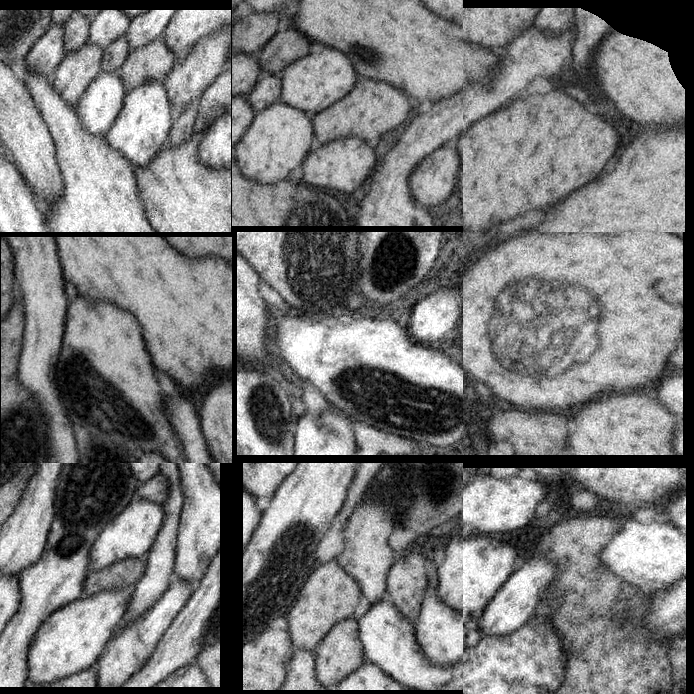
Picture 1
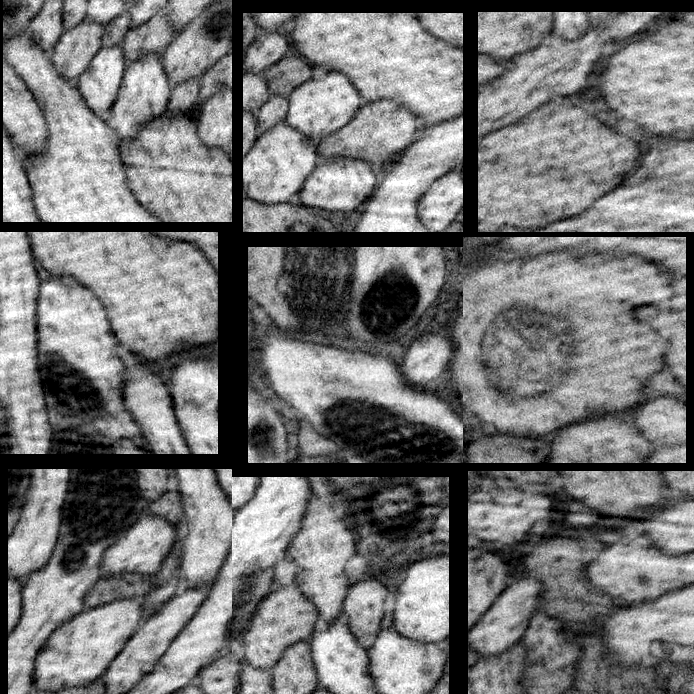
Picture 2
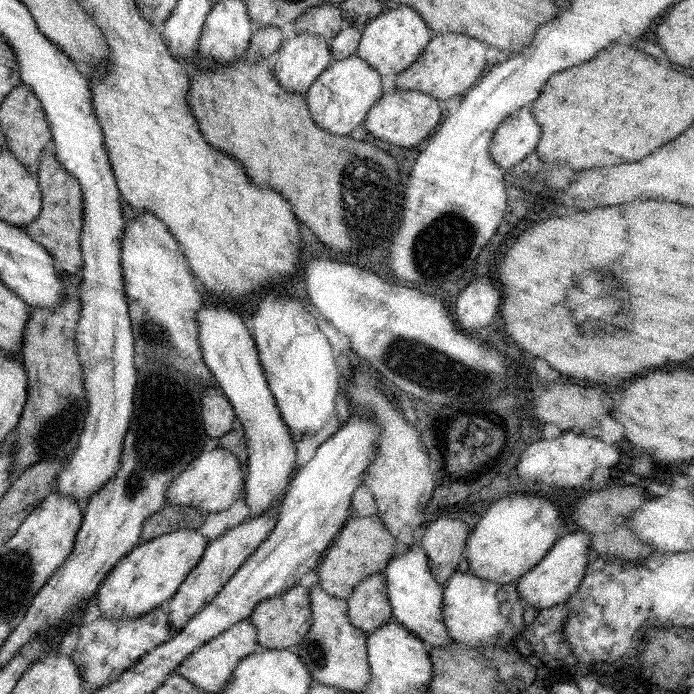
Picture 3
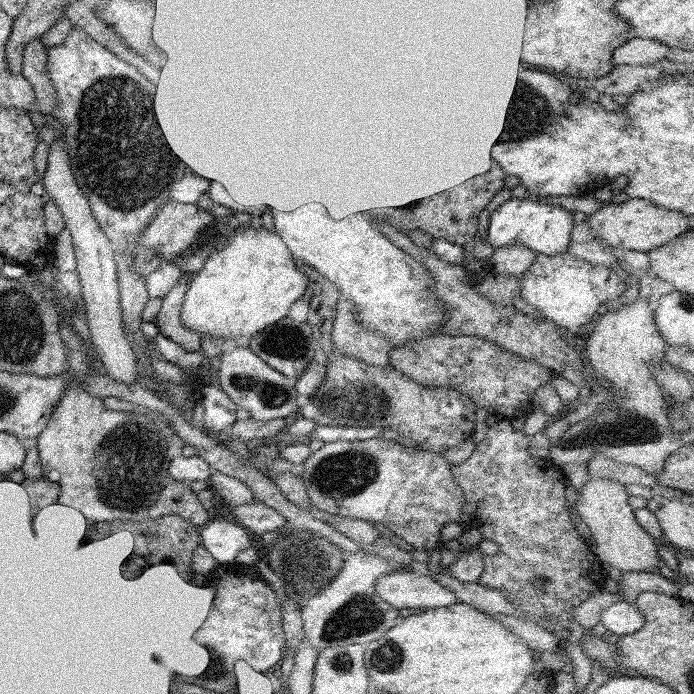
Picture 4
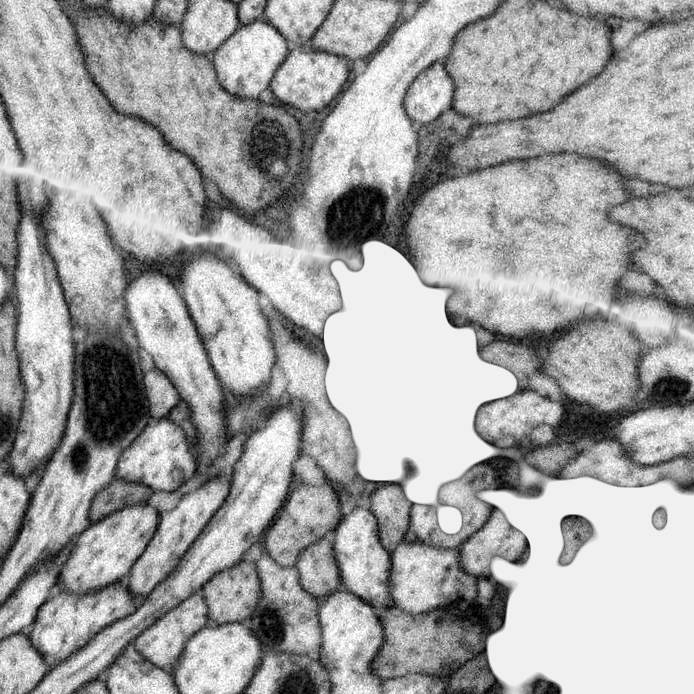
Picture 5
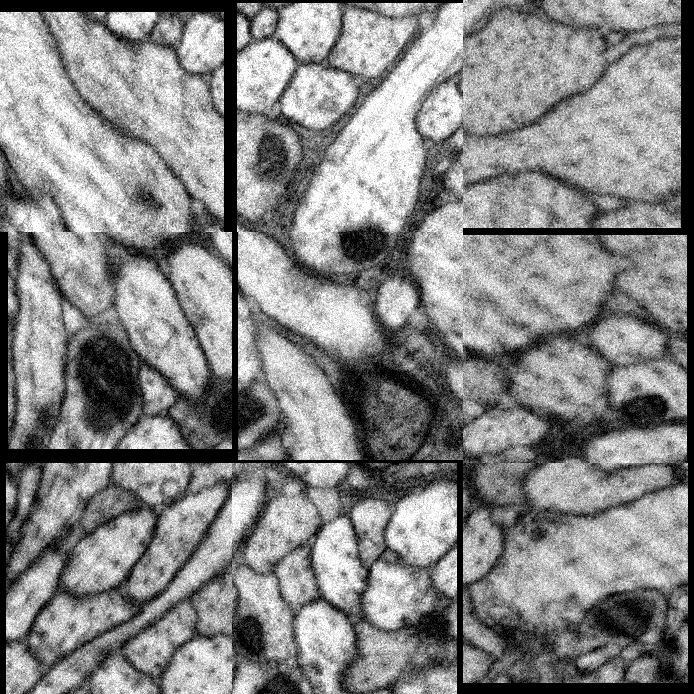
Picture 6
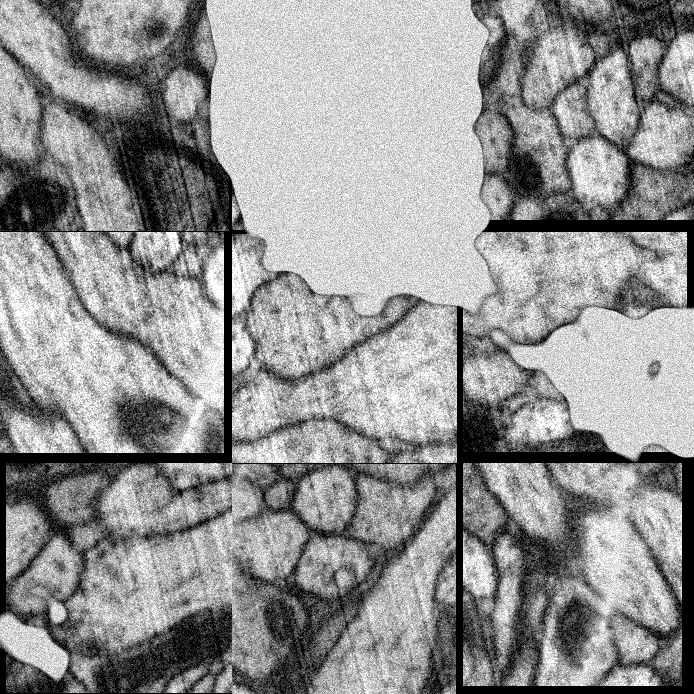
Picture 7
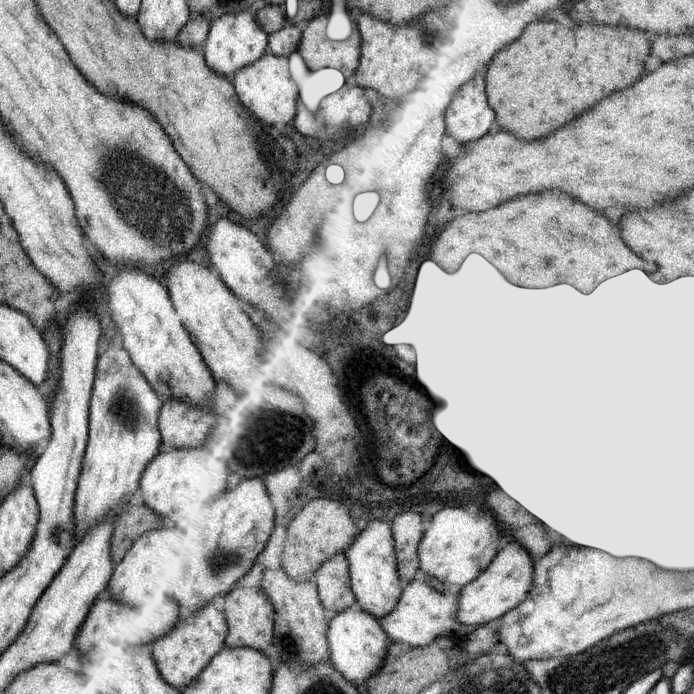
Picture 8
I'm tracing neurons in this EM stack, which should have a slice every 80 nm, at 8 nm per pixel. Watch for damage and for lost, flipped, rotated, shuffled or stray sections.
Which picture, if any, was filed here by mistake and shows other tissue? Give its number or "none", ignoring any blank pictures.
4

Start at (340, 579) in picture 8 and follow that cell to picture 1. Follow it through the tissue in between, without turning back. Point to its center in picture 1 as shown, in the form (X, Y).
(340, 654)

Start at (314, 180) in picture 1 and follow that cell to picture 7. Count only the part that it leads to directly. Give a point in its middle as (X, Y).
(315, 573)

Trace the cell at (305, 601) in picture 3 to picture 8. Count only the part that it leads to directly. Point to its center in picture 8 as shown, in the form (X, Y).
(250, 614)

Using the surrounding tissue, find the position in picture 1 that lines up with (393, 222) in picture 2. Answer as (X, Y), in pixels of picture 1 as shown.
(389, 194)

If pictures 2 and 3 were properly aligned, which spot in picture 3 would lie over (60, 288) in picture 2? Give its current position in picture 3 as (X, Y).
(150, 239)

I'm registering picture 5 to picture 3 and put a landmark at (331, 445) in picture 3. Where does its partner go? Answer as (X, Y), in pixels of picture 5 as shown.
(275, 417)

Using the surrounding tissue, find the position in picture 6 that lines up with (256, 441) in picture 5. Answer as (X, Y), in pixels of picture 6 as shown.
(251, 452)

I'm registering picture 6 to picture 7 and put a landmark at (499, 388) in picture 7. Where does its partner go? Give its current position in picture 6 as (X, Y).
(463, 393)

